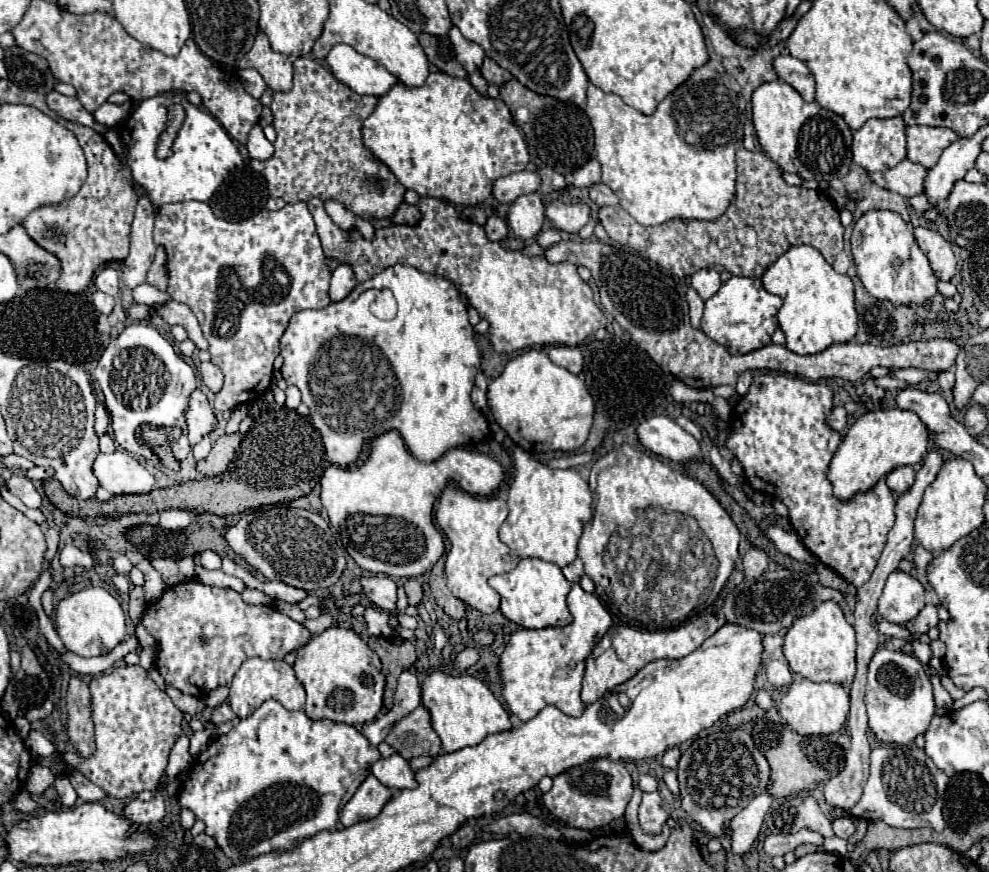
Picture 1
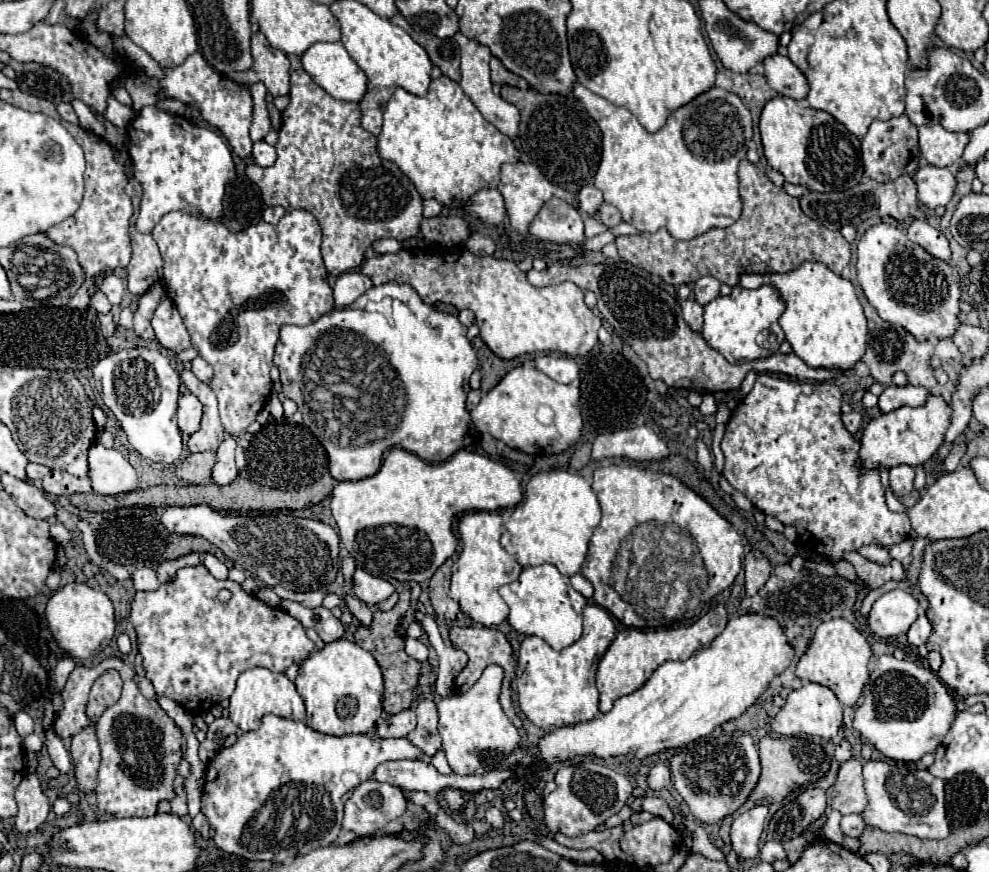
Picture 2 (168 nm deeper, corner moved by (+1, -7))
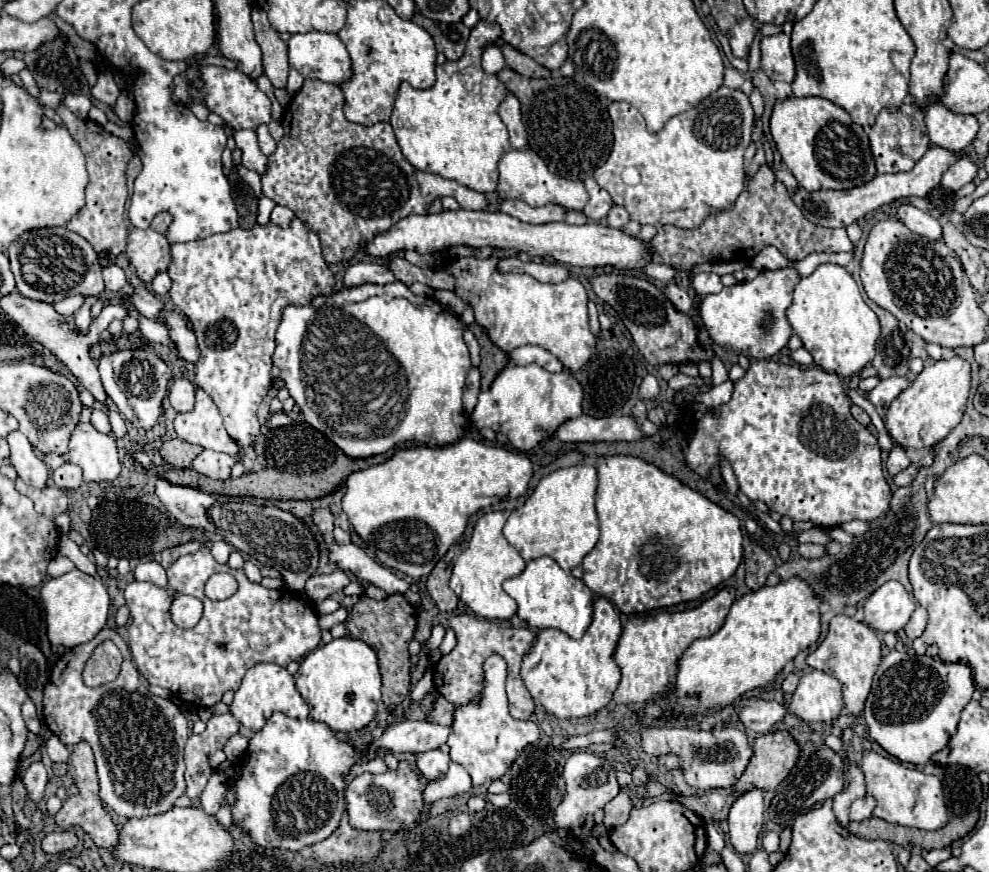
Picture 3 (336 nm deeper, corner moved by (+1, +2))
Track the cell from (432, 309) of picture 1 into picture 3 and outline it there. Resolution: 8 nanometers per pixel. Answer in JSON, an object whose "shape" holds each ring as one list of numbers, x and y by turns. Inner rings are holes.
{"shape":[[401,281,384,286,392,295,390,301,367,293,366,288,373,285,366,283,341,289,337,292,339,295,351,295,344,305,334,305,330,297,316,297,310,305,292,305,284,309,276,331,276,351,272,355,274,365,282,371,280,379,300,407,304,419,336,443,348,457,372,457,400,443,424,443,428,447,456,443,466,423,462,413,462,391,470,369,468,347,462,339,462,321,442,309,432,297,414,297],[360,365,366,365,366,371,358,371]]}

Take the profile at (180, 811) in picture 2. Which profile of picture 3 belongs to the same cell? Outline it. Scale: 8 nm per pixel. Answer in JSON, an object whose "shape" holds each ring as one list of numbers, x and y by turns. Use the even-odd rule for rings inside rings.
{"shape":[[232,713,226,715,214,715,206,731,200,735,190,735,184,749,184,761,186,761,186,795,190,799,198,799,200,793,206,787,206,781,214,773,208,759,214,751,222,749,226,741,236,735,240,729,240,723,234,719]]}

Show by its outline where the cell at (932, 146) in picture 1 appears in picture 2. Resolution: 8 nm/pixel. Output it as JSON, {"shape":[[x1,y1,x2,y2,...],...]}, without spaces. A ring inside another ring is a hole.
{"shape":[[940,124,918,128,918,146,922,158,932,166,950,166,960,160,968,142,968,134,948,132]]}

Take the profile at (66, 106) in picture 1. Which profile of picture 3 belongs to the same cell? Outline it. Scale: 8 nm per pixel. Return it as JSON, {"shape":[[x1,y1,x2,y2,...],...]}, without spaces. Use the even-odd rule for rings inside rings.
{"shape":[[68,93,68,95,64,97,64,105,66,105,76,117,86,119,86,117,88,117,88,111,90,111,90,107,92,107,92,101,90,101,86,95,72,95,72,93]]}

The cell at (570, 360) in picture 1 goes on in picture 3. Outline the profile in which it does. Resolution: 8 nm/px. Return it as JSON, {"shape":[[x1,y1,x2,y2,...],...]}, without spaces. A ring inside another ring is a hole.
{"shape":[[524,345,524,347,518,347,514,351,508,353,510,357,510,363,516,363,516,365,530,365,530,363,536,363,540,367,544,367,546,371,552,371,552,373,560,373,564,367,562,363,550,355,546,349,542,347,534,347,534,345]]}

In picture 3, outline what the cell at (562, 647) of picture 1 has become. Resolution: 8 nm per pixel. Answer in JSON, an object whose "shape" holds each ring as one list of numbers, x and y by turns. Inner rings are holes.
{"shape":[[604,597,594,603,592,623,580,639,572,639,566,633,550,633,550,629,538,633,532,651,522,663,522,679,530,695,558,719,588,717,608,705,620,683,620,667,612,659,620,633,620,615]]}

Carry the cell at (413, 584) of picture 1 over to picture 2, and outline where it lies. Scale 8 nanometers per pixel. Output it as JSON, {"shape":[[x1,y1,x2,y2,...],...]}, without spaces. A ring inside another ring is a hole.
{"shape":[[402,590,400,592,400,600,398,600,398,604,392,610,388,610,388,612,376,610,372,626,370,628,360,626,358,632,354,634,356,644,360,648,368,650,376,658,376,662,380,664,380,668,382,668,382,674,384,674,384,710,388,714,396,714,396,712,400,712,400,710,404,710,404,708,410,706,410,702,412,702,412,690,418,684,418,674,420,674,420,662,414,660,414,658,410,658,404,652,404,640,398,638,398,634,396,634,398,620,404,616,404,612,408,608,410,608,410,590]]}

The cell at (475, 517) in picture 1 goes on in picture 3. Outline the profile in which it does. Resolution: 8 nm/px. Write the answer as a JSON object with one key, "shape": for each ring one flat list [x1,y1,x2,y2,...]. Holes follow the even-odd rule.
{"shape":[[488,511,480,515,480,519,474,525,472,539,468,547,460,553,460,557,454,563,452,577,450,577,450,587,452,591,478,615,484,619,498,619,498,621,508,621,518,605,516,601,502,589,502,583,508,577,516,577,524,571,526,563,520,557,520,553,504,539,502,527,506,523,506,517,502,511]]}

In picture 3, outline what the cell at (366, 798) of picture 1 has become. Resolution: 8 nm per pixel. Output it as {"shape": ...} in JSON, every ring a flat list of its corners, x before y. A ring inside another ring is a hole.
{"shape":[[400,761,398,769,386,769,384,773,364,773,352,779,346,787,346,811,350,825,360,831,398,831,412,829,420,823,424,811,424,793,426,785,420,779,418,769,410,761]]}

